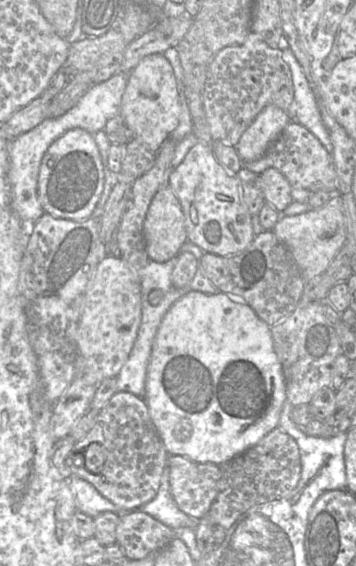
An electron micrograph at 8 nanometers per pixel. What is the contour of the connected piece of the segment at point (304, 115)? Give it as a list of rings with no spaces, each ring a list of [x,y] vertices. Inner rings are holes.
[[[289,47],[282,49],[282,57],[290,68],[293,82],[292,119],[307,128],[332,155],[333,145],[329,132],[322,121],[312,85]]]

